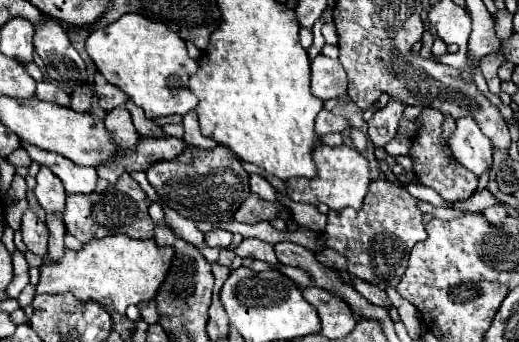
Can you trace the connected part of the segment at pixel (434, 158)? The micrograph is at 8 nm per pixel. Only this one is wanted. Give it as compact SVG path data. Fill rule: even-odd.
M427 109L427 111L421 111L419 117L421 117L421 129L417 131L417 137L411 139L411 149L409 149L409 157L413 159L413 173L417 175L421 185L431 187L449 203L459 201L459 199L469 199L477 189L477 177L473 177L473 173L457 165L457 161L453 161L445 153L443 137L441 137L443 135L443 115L439 111Z

